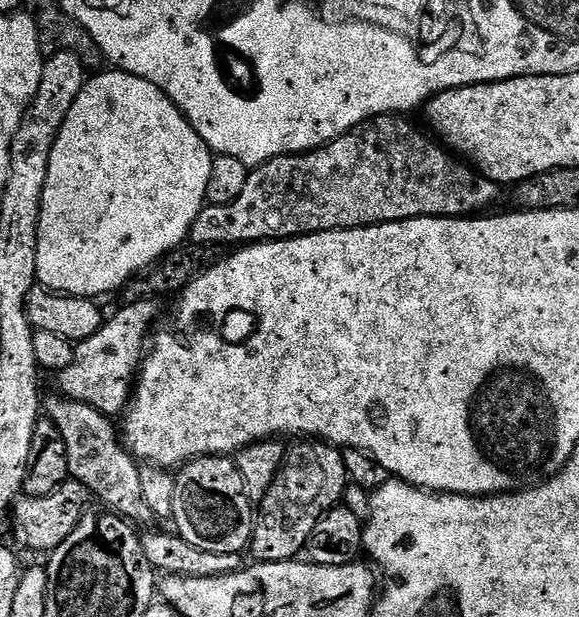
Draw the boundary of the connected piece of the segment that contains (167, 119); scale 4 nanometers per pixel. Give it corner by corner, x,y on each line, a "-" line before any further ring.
108,69
108,74
88,77
83,84
83,90
77,96
73,108
69,108
69,116
65,116
61,132
53,144
53,152
49,156
49,176
45,180
43,189
43,203
39,217
39,239
37,240
37,282
40,287
56,294
75,294
79,298
98,299
99,294
111,294
122,291
132,278
143,273
144,270
162,260
171,250
188,241
193,224
197,216
203,211
207,202
209,188
209,168
213,151
201,140
201,136
191,122
179,111
157,88
157,84
149,84
149,80
141,80
141,76
126,74
121,69

